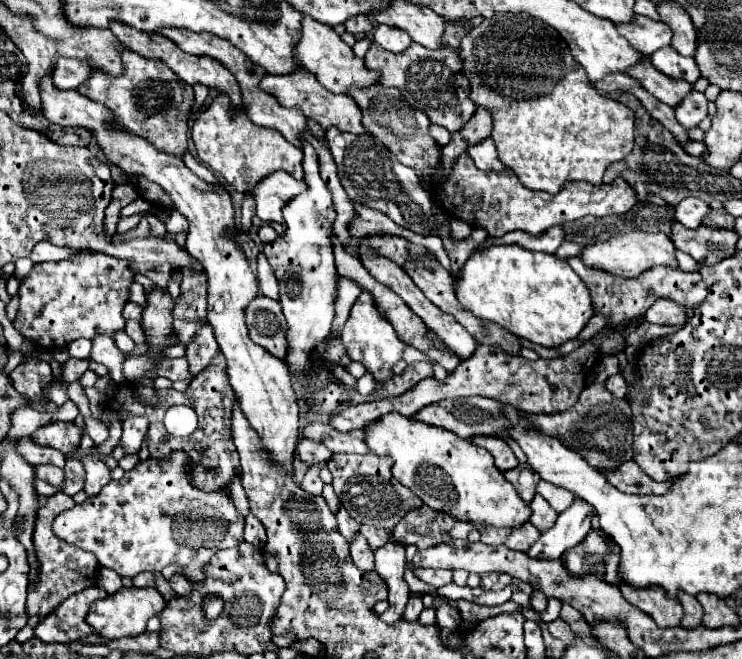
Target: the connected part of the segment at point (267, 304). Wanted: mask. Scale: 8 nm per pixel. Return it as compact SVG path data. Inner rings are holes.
M259 295L245 309L249 337L267 349L277 359L285 359L287 355L287 325L281 313L281 305L269 297Z

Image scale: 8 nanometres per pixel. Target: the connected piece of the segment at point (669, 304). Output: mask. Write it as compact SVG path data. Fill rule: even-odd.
M661 299L649 307L649 311L645 313L645 321L657 323L657 325L685 325L687 315L673 301Z

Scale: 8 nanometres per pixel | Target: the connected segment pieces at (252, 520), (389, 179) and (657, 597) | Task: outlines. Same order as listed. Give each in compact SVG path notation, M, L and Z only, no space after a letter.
M249 513L247 519L245 519L245 541L251 543L251 545L255 545L257 549L263 549L263 545L267 541L263 523L253 513Z
M327 129L325 137L337 163L339 179L349 199L385 213L397 225L407 227L419 235L427 235L435 227L431 213L431 193L421 189L419 175L415 173L415 169L403 167L403 163L395 161L395 155L389 149L385 149L383 143L375 141L367 133L355 135L355 133L339 133L339 129Z
M619 583L619 589L623 597L639 607L643 613L655 619L659 627L679 627L683 619L681 603L675 599L667 599L661 589L649 587L649 589L631 589L625 583Z

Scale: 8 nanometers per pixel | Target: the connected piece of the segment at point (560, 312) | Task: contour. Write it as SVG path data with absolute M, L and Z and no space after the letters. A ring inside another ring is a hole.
M491 245L473 253L459 269L459 277L455 279L455 295L459 303L477 317L493 321L503 329L543 347L557 347L569 339L575 339L593 315L589 291L565 259L551 253L531 253L529 249L519 249L519 245Z

